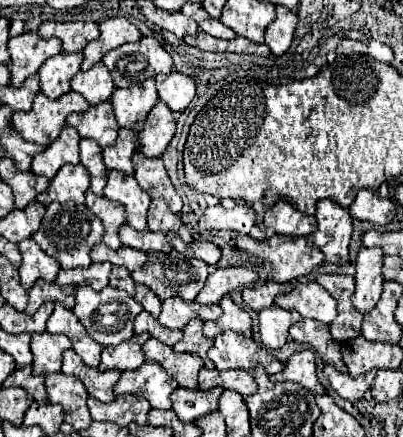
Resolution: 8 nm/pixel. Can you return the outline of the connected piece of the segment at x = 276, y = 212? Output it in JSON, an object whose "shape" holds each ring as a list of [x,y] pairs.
{"shape":[[[279,200],[265,212],[263,218],[265,228],[271,228],[277,234],[291,234],[291,236],[309,236],[315,232],[315,216],[307,216],[291,208],[291,204]]]}

